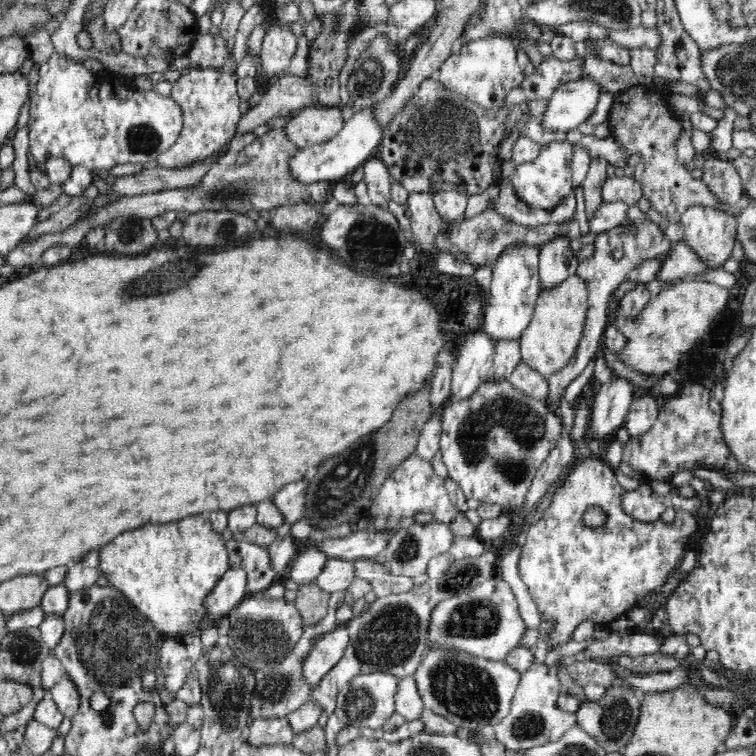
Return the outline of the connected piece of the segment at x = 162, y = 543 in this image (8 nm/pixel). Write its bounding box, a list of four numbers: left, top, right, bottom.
[99,516,229,635]

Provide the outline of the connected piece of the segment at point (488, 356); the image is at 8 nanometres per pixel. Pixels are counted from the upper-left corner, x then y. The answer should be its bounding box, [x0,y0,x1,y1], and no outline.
[450,330,494,401]

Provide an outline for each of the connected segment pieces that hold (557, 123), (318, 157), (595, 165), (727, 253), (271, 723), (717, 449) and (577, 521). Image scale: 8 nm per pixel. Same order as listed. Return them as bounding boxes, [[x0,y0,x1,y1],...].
[[541,77,600,132],[288,108,383,184],[583,158,608,218],[680,205,738,270],[247,717,295,748],[623,385,728,482],[520,459,700,647]]

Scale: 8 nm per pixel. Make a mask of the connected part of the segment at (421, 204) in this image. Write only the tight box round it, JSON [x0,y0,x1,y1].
[408,192,444,253]

